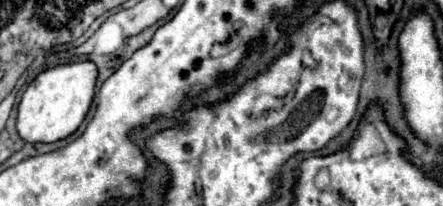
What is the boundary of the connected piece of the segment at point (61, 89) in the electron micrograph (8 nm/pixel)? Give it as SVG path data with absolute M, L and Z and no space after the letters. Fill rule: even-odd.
M92 61L58 65L42 71L24 91L18 105L18 135L26 143L56 143L70 137L84 121L96 87L96 65Z

